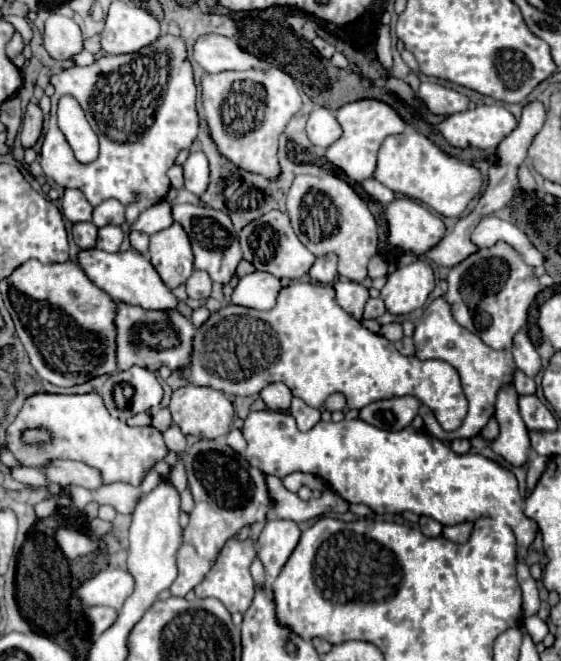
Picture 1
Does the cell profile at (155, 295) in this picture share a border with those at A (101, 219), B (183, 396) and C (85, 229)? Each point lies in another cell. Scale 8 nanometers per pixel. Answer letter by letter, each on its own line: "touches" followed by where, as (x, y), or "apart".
A: apart
B: apart
C: touches (88, 249)

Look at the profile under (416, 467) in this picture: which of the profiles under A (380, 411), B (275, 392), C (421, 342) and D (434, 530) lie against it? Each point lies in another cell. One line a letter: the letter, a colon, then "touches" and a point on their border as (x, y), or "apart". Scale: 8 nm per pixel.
A: touches (380, 427)
B: touches (277, 410)
C: touches (435, 436)
D: touches (433, 519)

